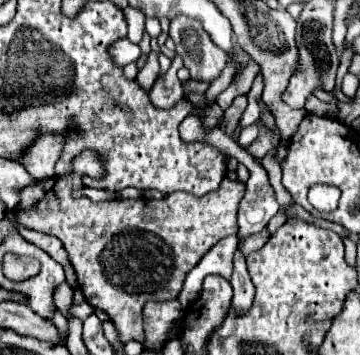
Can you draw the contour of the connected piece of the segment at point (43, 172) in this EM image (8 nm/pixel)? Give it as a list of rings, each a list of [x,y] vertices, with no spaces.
[[[41,134],[19,162],[37,181],[55,176],[54,166],[62,152],[62,136]]]

